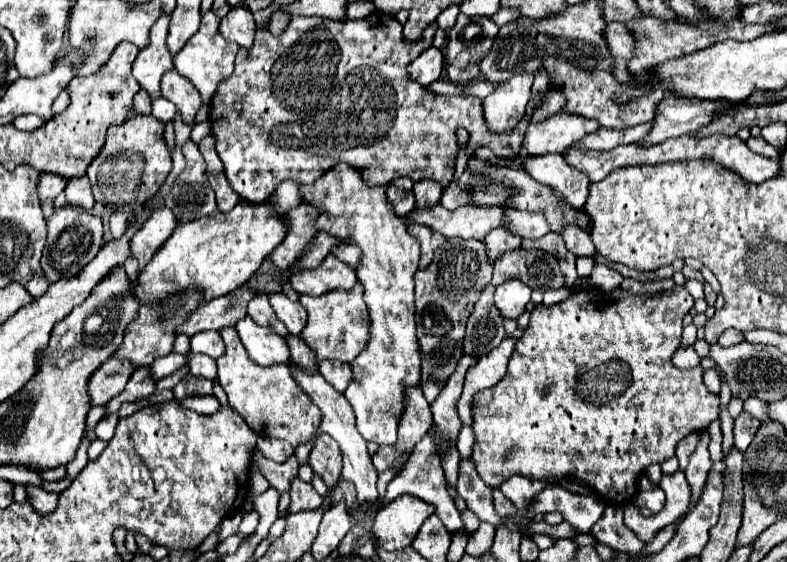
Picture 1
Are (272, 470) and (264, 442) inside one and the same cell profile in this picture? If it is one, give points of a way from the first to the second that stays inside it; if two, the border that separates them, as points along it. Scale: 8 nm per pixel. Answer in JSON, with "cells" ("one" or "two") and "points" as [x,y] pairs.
{"cells":"two","points":[[256,449],[258,449],[262,453],[262,456],[265,456],[267,459],[279,463],[287,462],[288,458],[290,458],[290,456],[294,454]]}

